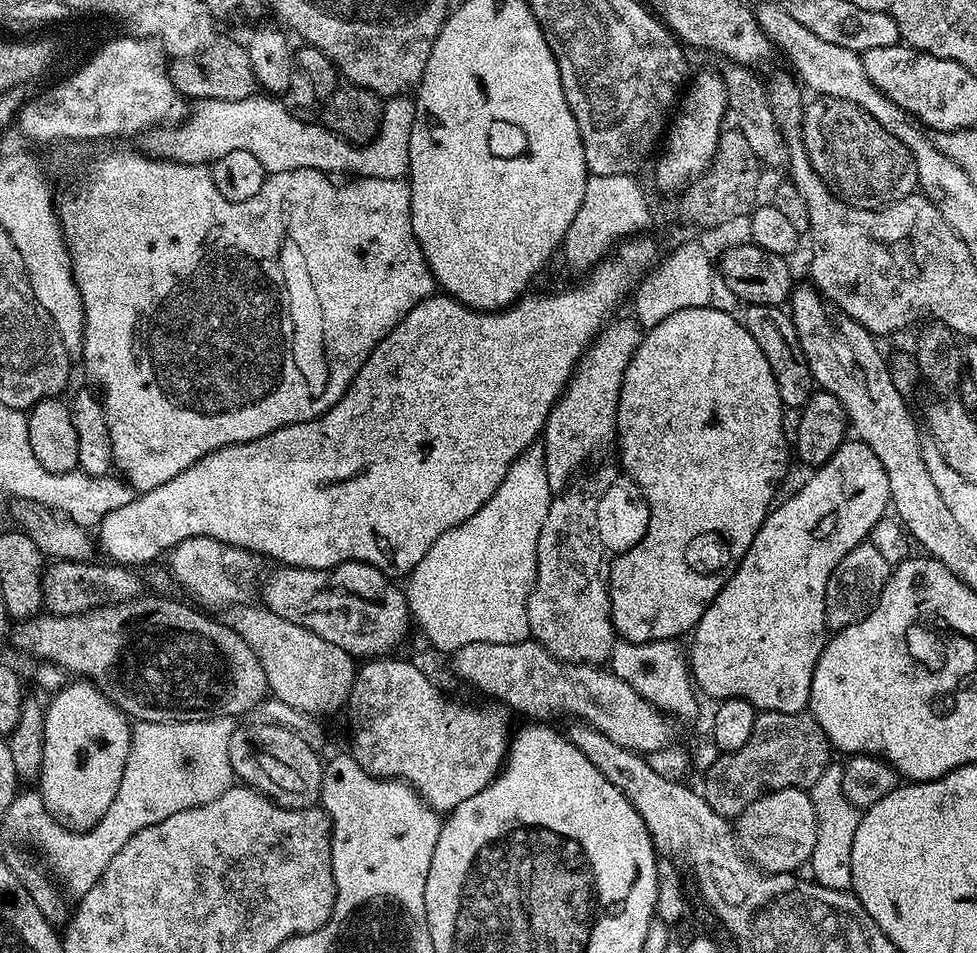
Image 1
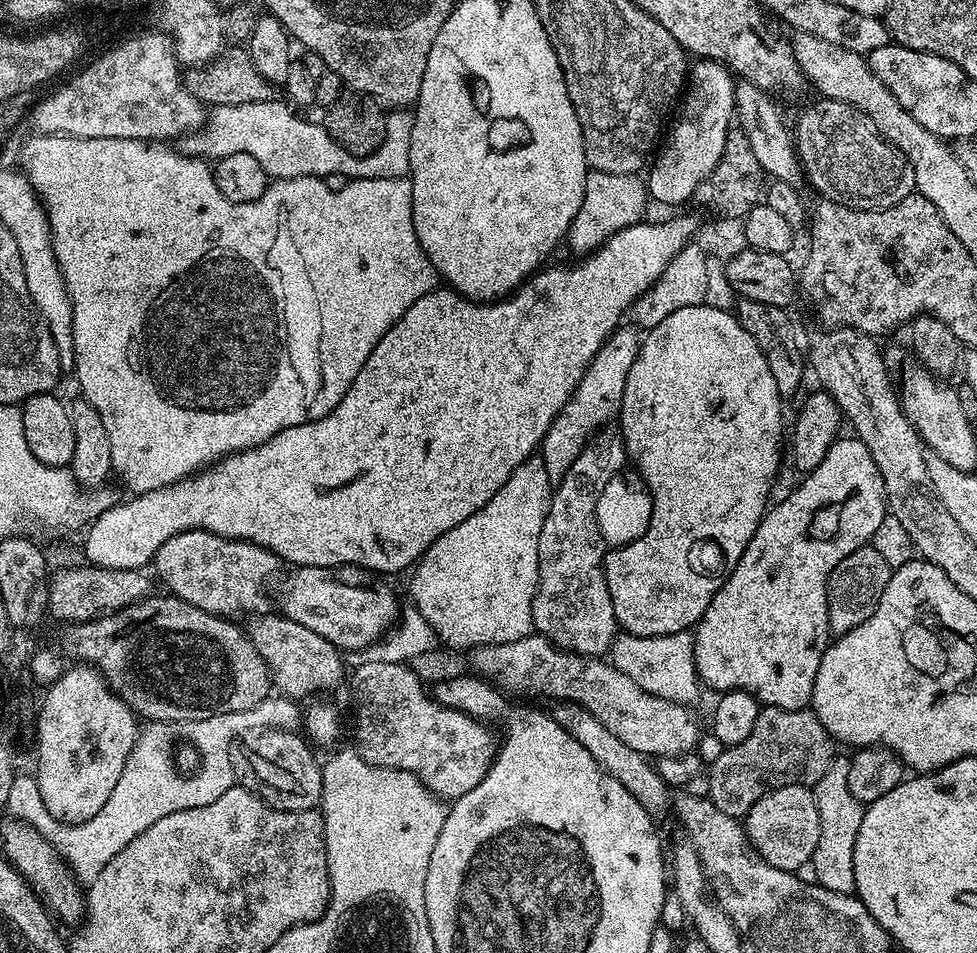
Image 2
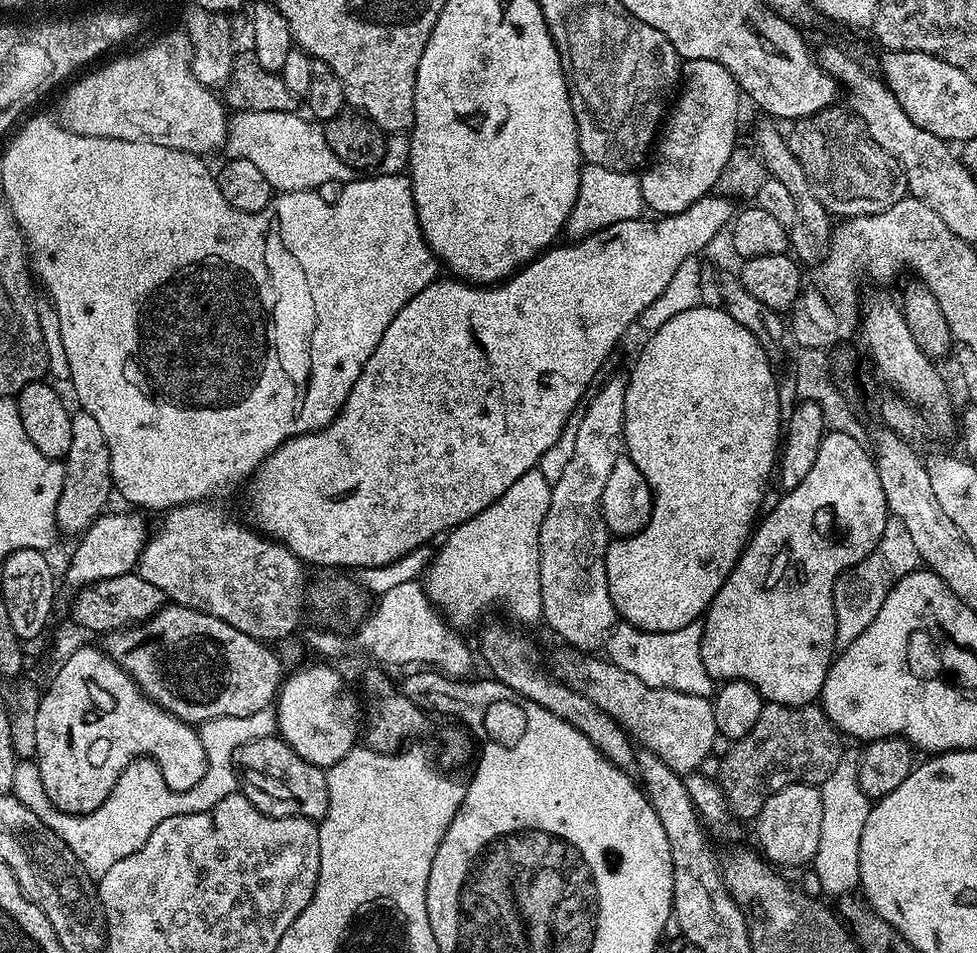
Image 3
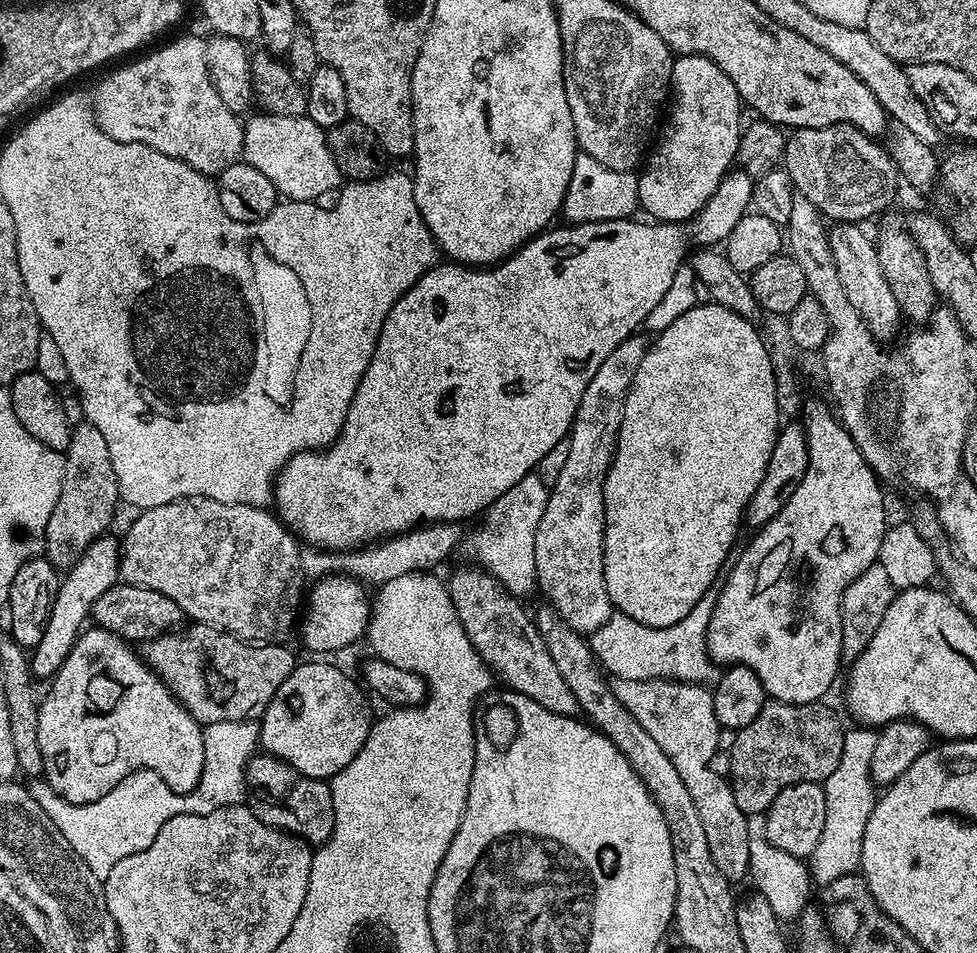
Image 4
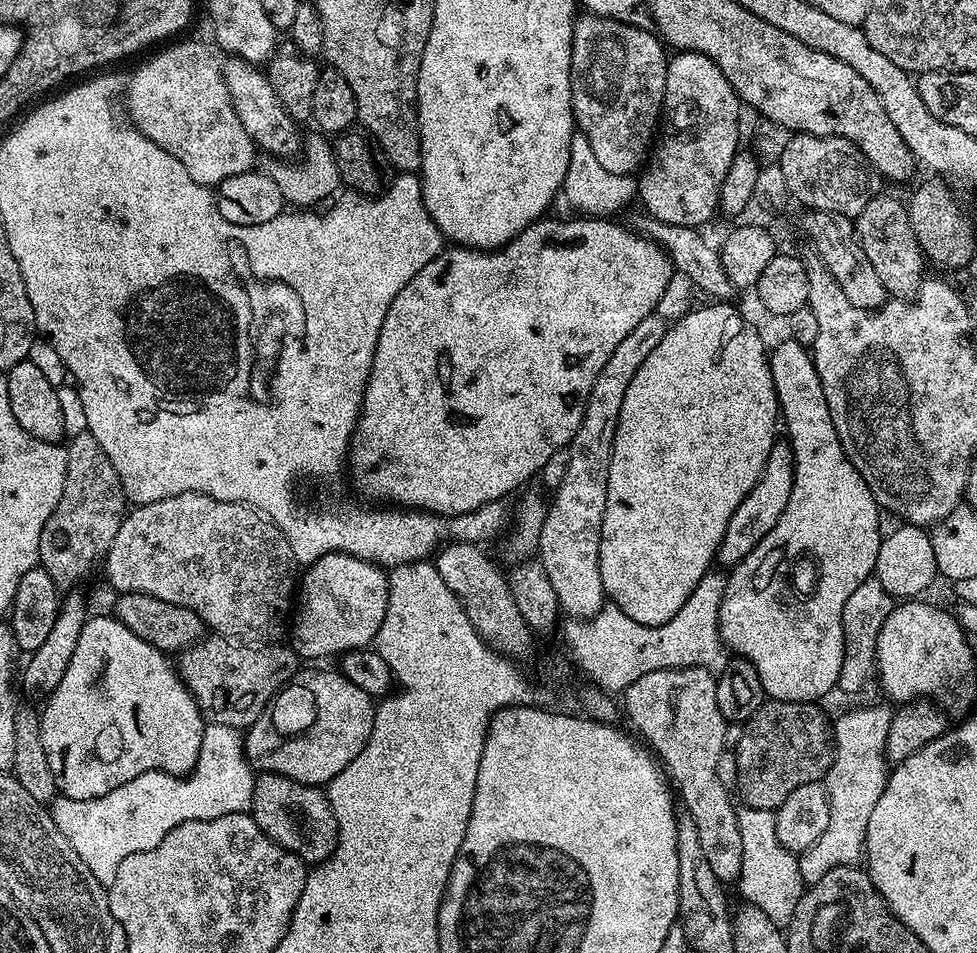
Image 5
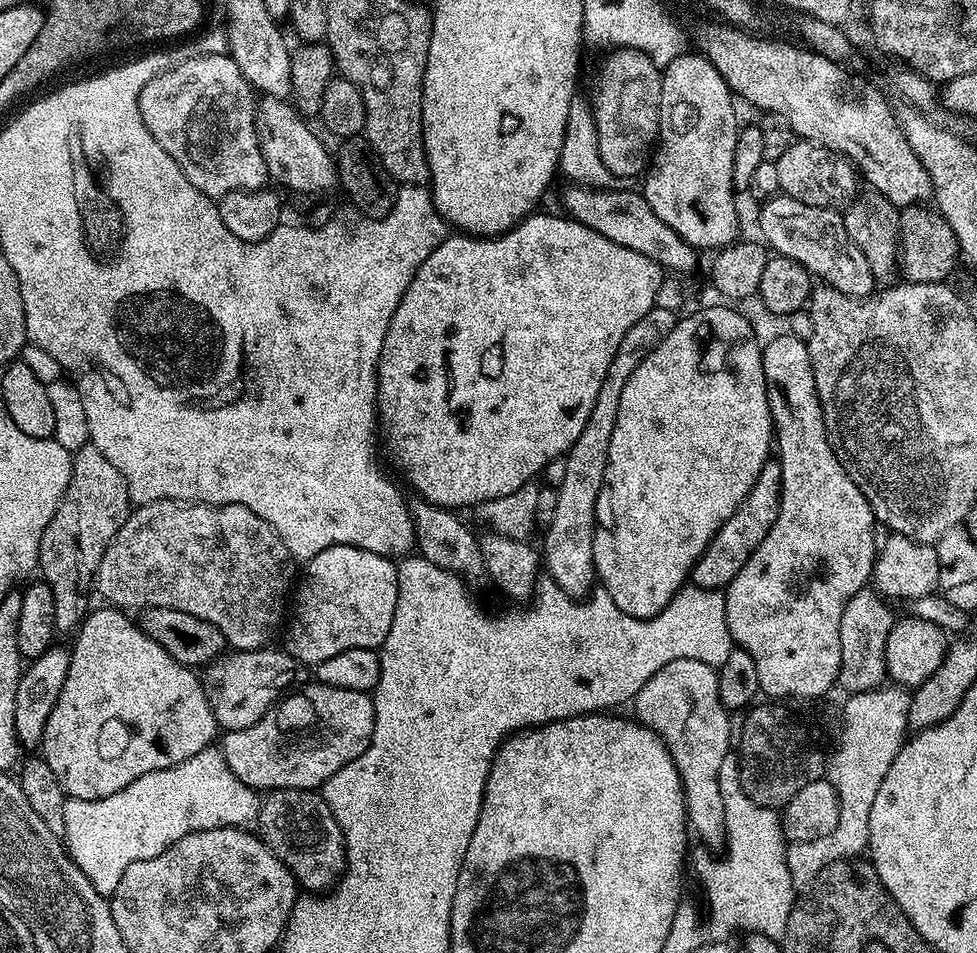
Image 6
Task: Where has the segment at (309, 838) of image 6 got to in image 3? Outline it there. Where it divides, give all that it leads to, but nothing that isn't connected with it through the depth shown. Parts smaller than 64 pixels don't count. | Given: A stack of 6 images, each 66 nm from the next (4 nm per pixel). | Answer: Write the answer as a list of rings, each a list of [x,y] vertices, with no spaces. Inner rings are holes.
[[[272,738],[267,744],[268,756],[264,756],[260,749],[260,740],[243,744],[238,753],[239,767],[256,772],[252,776],[253,786],[265,787],[264,792],[269,796],[269,800],[262,804],[263,811],[273,816],[304,816],[307,820],[323,821],[328,815],[328,777],[325,769],[307,764],[284,740]],[[260,772],[264,772],[265,777]],[[280,780],[284,784],[280,784]]]

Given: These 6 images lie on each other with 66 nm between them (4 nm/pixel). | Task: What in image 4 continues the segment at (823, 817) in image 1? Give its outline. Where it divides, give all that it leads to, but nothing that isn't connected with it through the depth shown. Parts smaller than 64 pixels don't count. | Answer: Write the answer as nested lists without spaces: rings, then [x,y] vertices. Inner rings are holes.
[[[868,726],[852,727],[856,728],[849,727],[844,733],[842,758],[838,758],[838,766],[834,766],[834,774],[830,774],[830,778],[822,781],[822,787],[826,794],[826,826],[822,826],[822,838],[818,838],[818,846],[814,846],[810,857],[812,876],[820,886],[834,882],[834,878],[853,875],[859,869],[862,858],[862,838],[866,834],[866,822],[870,822],[870,814],[878,799],[877,789],[870,778],[870,757],[874,754],[877,733]]]

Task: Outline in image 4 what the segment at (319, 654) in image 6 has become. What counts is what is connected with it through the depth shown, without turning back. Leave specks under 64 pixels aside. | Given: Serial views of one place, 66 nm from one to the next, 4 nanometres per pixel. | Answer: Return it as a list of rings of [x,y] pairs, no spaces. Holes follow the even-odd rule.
[[[351,575],[348,576],[328,576],[322,579],[312,590],[310,600],[306,602],[304,610],[305,618],[300,622],[302,626],[302,640],[305,646],[314,651],[314,654],[324,654],[320,652],[334,652],[340,650],[352,642],[365,635],[368,628],[369,614],[371,612],[371,603],[369,595],[366,596],[367,589]]]

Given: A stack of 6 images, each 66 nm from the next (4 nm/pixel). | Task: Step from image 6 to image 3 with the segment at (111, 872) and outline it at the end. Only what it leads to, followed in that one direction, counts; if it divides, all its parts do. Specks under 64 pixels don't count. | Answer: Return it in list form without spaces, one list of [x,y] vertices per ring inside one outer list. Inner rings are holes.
[[[269,706],[258,710],[258,714],[246,714],[242,718],[223,716],[206,720],[199,725],[198,731],[200,741],[206,749],[206,767],[198,786],[194,786],[189,792],[176,792],[164,780],[157,761],[141,758],[126,766],[114,790],[108,795],[106,802],[98,806],[98,810],[82,816],[82,846],[86,844],[84,840],[90,834],[90,852],[104,850],[104,869],[110,870],[114,862],[122,862],[122,858],[141,848],[146,838],[154,834],[154,826],[158,826],[158,822],[166,822],[166,818],[191,812],[205,812],[222,798],[233,795],[237,791],[237,769],[234,767],[234,761],[241,746],[249,744],[251,740],[271,737],[277,731],[276,710],[275,707]]]

